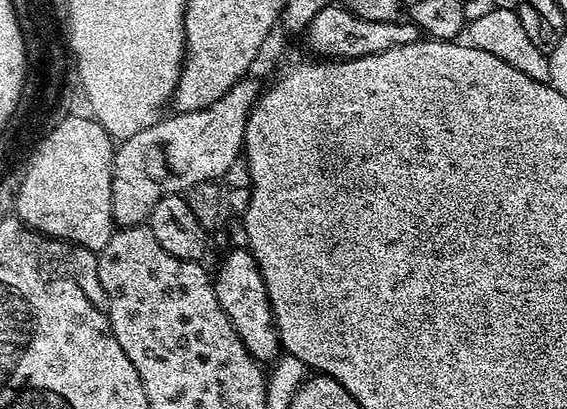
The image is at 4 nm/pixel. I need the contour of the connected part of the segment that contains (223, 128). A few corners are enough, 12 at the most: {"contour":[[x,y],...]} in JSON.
{"contour":[[258,83],[118,142],[116,226],[218,182],[245,149]]}

